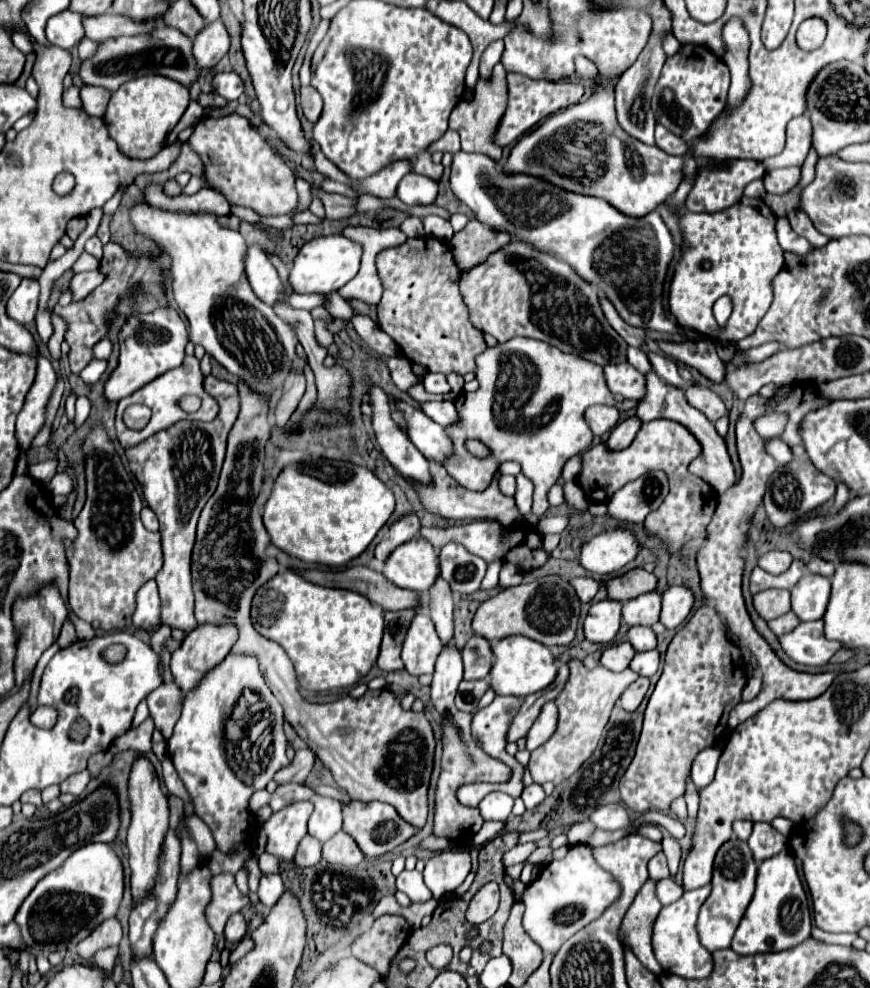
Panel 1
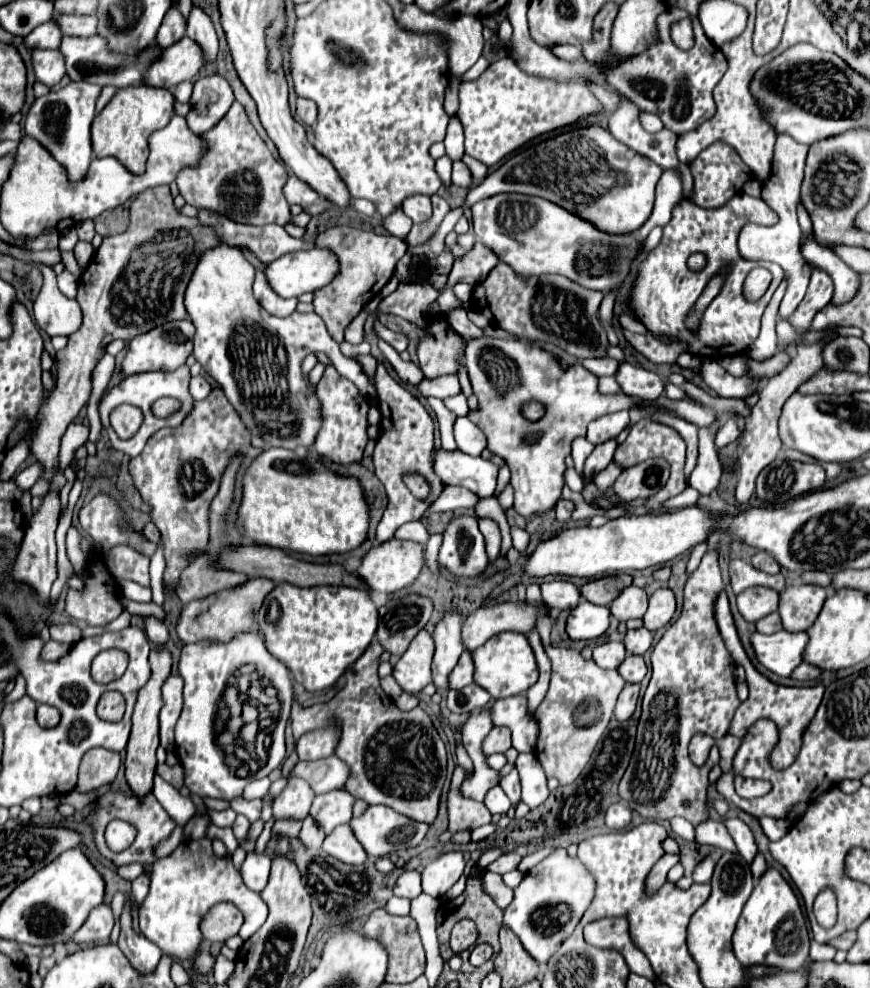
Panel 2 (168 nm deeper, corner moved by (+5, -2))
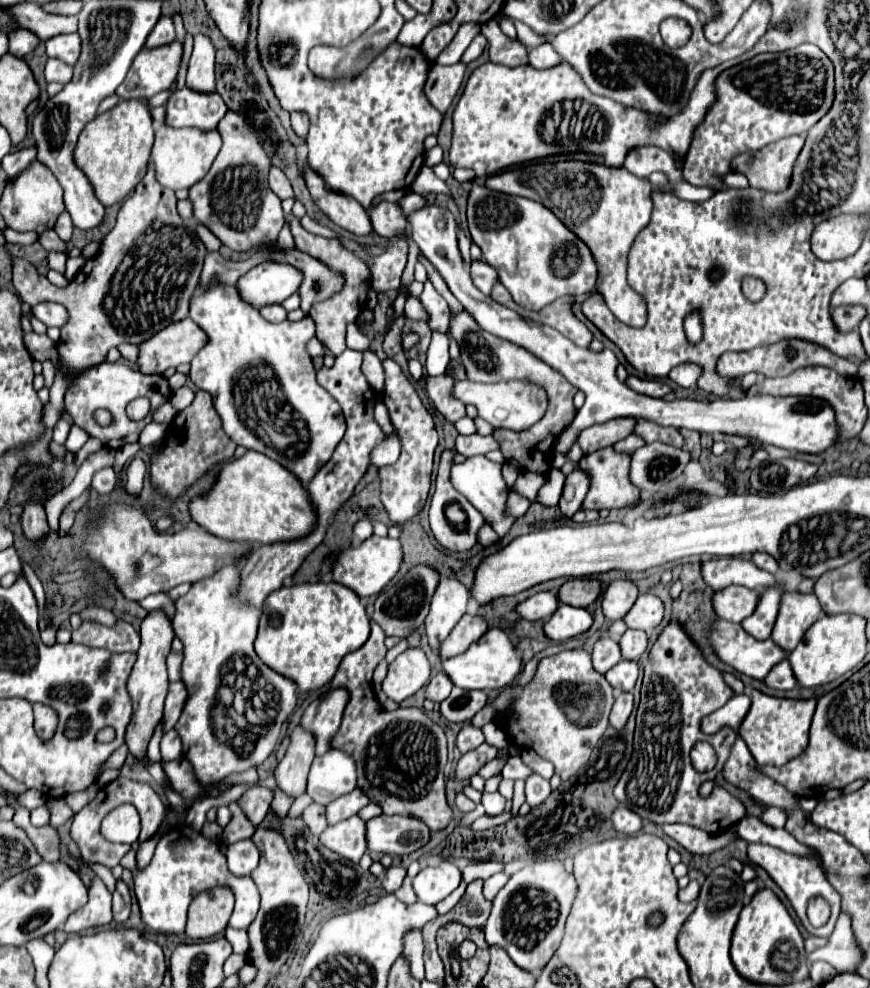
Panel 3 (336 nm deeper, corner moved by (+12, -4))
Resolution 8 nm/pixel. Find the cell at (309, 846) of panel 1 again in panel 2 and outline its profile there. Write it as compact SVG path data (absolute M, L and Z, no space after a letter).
M306 817L304 823L302 823L302 829L300 829L300 835L298 835L298 839L302 841L302 845L306 849L320 849L324 837L326 837L324 831L310 817Z

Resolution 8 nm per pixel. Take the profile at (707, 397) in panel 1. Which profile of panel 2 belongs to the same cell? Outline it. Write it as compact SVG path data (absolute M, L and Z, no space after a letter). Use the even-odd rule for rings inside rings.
M484 335L480 339L468 341L466 351L464 351L464 365L466 365L466 371L470 375L472 389L478 397L478 411L470 411L468 419L486 433L488 451L492 455L506 459L506 465L510 467L510 473L512 473L514 509L526 519L530 519L534 515L542 515L556 505L556 501L560 499L562 487L564 487L564 473L566 473L564 459L572 451L572 441L578 437L586 437L586 427L596 417L606 415L606 413L624 411L624 409L630 411L636 407L638 409L656 409L658 407L658 409L674 411L676 415L680 415L686 421L692 421L698 427L708 427L714 421L714 415L710 411L706 411L704 407L700 407L688 399L668 399L662 395L660 399L644 401L644 399L628 397L624 393L602 395L598 391L598 377L594 373L590 373L584 365L574 363L570 367L562 367L560 359L554 353L542 349L540 345L526 343L520 339L494 339L494 337ZM532 401L544 405L544 409L546 409L544 417L538 421L528 421L522 415L522 407L526 403L532 403Z

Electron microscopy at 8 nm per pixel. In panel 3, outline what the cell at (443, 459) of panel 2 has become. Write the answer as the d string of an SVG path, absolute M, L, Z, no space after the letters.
M483 455L471 457L451 469L451 483L455 483L455 489L459 489L459 493L469 499L469 503L485 517L485 523L489 523L499 537L503 537L511 529L515 517L505 517L509 487L501 475L501 463L493 463Z

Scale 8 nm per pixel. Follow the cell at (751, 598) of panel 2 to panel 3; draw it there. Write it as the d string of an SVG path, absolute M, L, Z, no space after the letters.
M725 587L721 591L715 591L713 595L713 609L717 617L741 623L745 617L753 613L759 601L759 591L753 589L743 589L743 587Z

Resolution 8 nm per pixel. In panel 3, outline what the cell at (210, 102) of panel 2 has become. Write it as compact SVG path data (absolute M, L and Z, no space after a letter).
M187 87L173 91L165 105L165 125L169 127L199 127L199 129L215 129L217 123L227 113L227 105L219 93L195 93Z

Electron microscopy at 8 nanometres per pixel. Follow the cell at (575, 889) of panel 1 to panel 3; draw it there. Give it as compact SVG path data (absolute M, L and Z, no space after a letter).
M543 859L525 865L511 875L507 885L495 895L493 909L483 925L485 941L507 951L515 965L525 971L541 971L561 943L567 913L575 899L575 877L557 859Z

